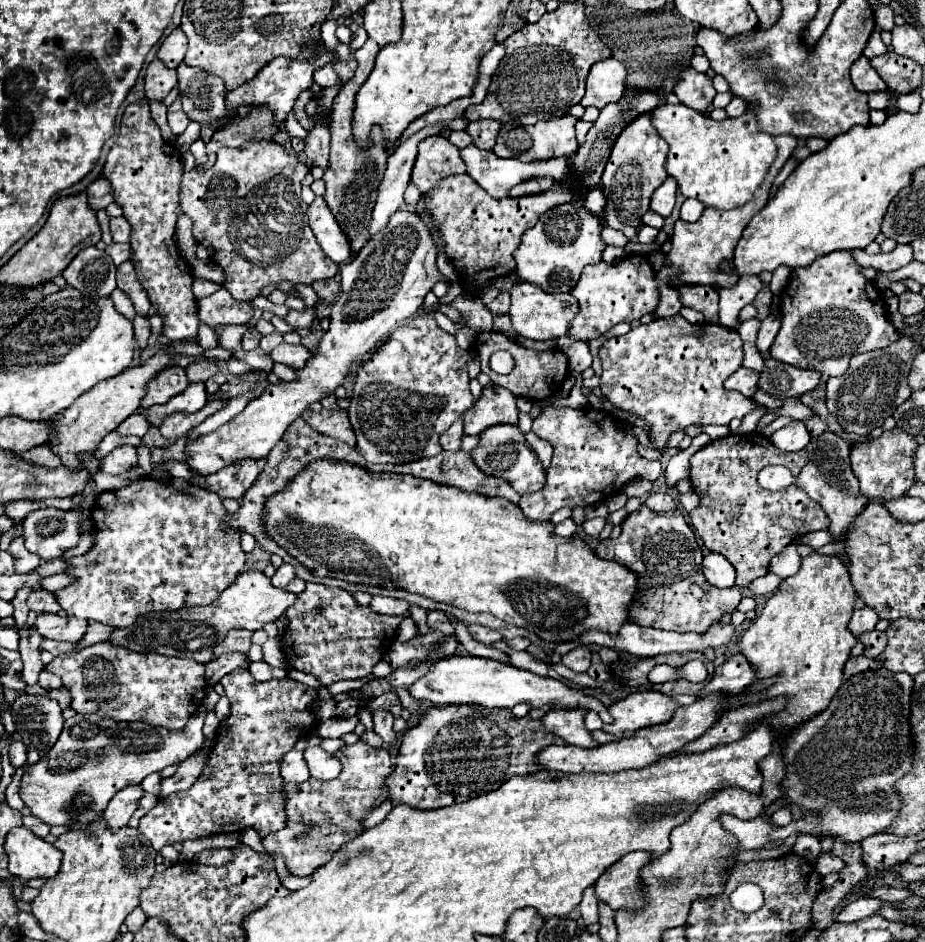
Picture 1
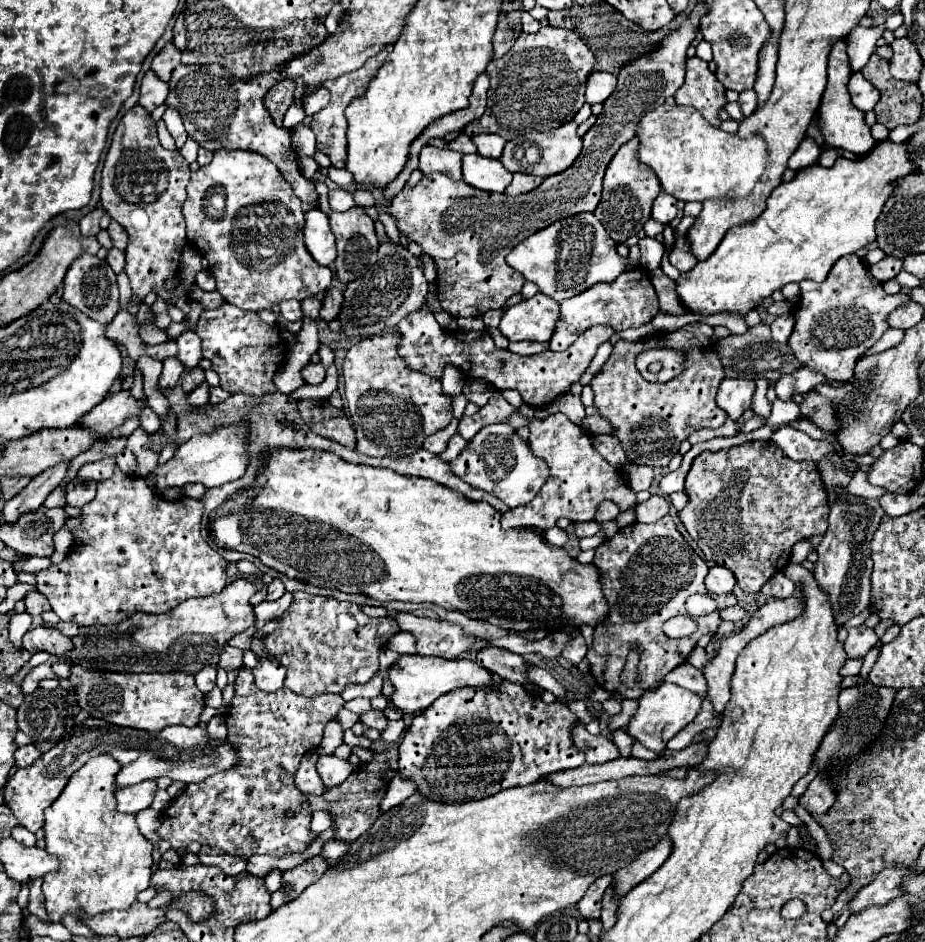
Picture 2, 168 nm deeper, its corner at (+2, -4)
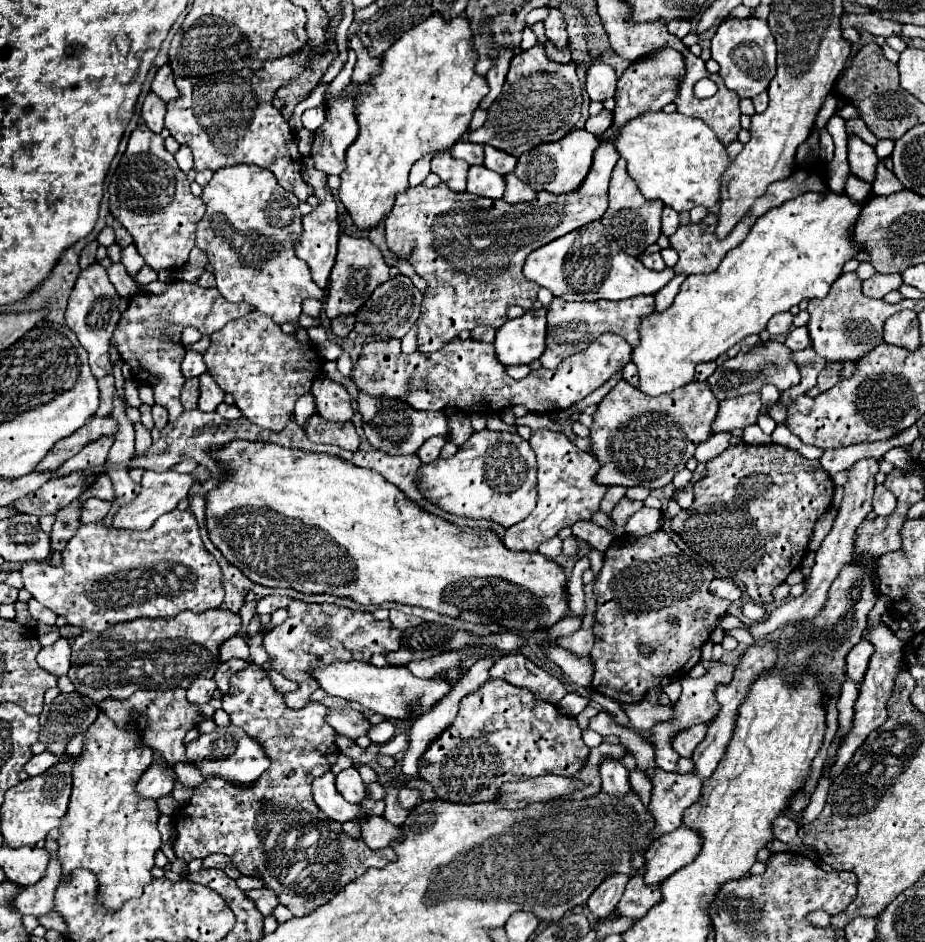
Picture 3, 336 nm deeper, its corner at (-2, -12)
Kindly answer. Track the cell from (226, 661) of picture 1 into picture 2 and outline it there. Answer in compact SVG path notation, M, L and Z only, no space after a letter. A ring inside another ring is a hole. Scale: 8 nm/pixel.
M205 666L203 670L197 672L195 676L195 684L203 694L209 694L215 686L215 674L217 674L217 666Z

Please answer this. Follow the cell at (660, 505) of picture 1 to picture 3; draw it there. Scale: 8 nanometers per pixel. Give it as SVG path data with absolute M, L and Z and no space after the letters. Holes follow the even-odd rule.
M645 508L635 512L627 526L625 526L625 532L627 534L633 534L633 536L645 536L645 534L653 534L655 530L661 528L661 518L663 518L663 512L661 510L655 510L655 508Z

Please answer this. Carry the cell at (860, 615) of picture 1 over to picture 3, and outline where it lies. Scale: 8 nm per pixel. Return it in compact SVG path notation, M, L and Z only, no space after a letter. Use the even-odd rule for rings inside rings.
M861 638L861 642L857 646L853 646L847 654L847 676L855 682L861 682L871 656L873 656L871 642L865 642L865 638Z

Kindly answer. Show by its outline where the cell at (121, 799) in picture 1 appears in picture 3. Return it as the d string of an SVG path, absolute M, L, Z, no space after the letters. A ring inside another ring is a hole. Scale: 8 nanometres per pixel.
M163 758L155 760L145 770L145 774L139 778L139 782L135 786L137 796L151 798L151 800L159 800L161 796L169 796L173 790L173 778L175 778L175 772L171 770L171 766Z

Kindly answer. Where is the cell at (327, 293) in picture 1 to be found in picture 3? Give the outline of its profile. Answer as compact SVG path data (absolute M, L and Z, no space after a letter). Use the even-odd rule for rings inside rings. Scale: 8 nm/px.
M345 314L341 318L333 318L331 320L331 330L333 330L335 336L345 338L353 330L353 324L355 324L355 316L353 314Z

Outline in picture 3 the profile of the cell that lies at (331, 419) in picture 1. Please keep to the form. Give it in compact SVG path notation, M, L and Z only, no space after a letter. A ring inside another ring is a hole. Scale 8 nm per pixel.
M313 414L305 424L307 438L317 444L337 444L345 450L359 448L359 436L353 422L325 422L321 414Z

